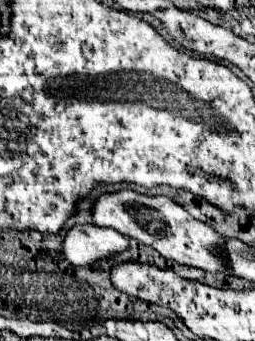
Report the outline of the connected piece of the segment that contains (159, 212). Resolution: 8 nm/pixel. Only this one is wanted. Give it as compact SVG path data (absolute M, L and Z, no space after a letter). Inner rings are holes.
M129 189L101 195L93 207L93 221L101 227L113 227L123 235L157 249L165 259L173 259L189 267L199 267L209 273L233 275L231 269L225 265L225 259L227 259L225 241L227 239L215 233L207 223L193 219L181 205L177 205L175 201L167 197L139 195ZM217 249L221 253L215 253Z

